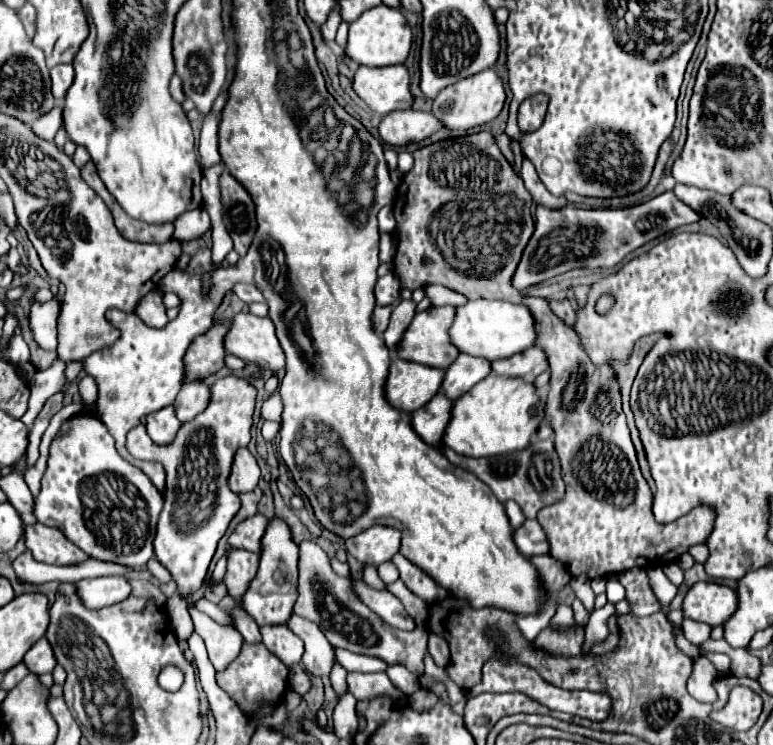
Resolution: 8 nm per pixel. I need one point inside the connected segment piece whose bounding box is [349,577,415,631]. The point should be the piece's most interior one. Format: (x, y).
(387, 606)

